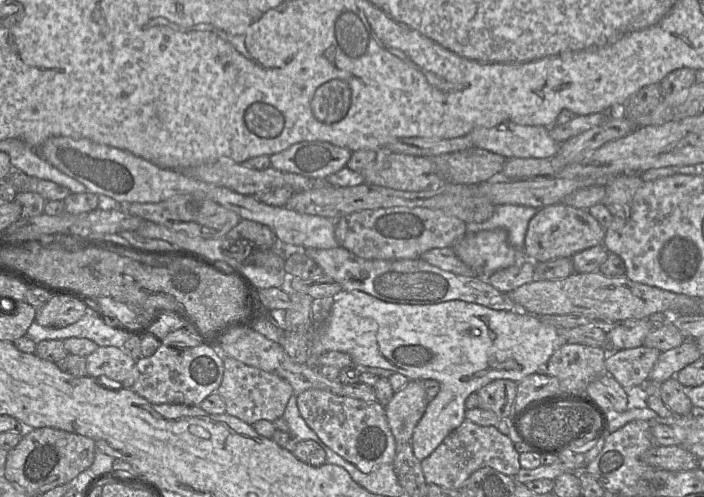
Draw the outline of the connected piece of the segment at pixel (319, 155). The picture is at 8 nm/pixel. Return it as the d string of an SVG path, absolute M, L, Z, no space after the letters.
M302 141L270 155L270 166L310 178L326 179L346 167L352 151L324 141Z

